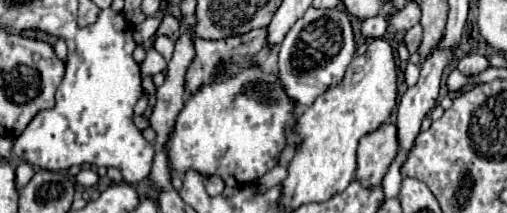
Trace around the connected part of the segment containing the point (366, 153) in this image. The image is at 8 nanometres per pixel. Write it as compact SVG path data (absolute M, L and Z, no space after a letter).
M384 124L376 132L364 136L358 146L356 180L366 188L380 186L396 152L398 152L398 142L396 142L394 124Z

